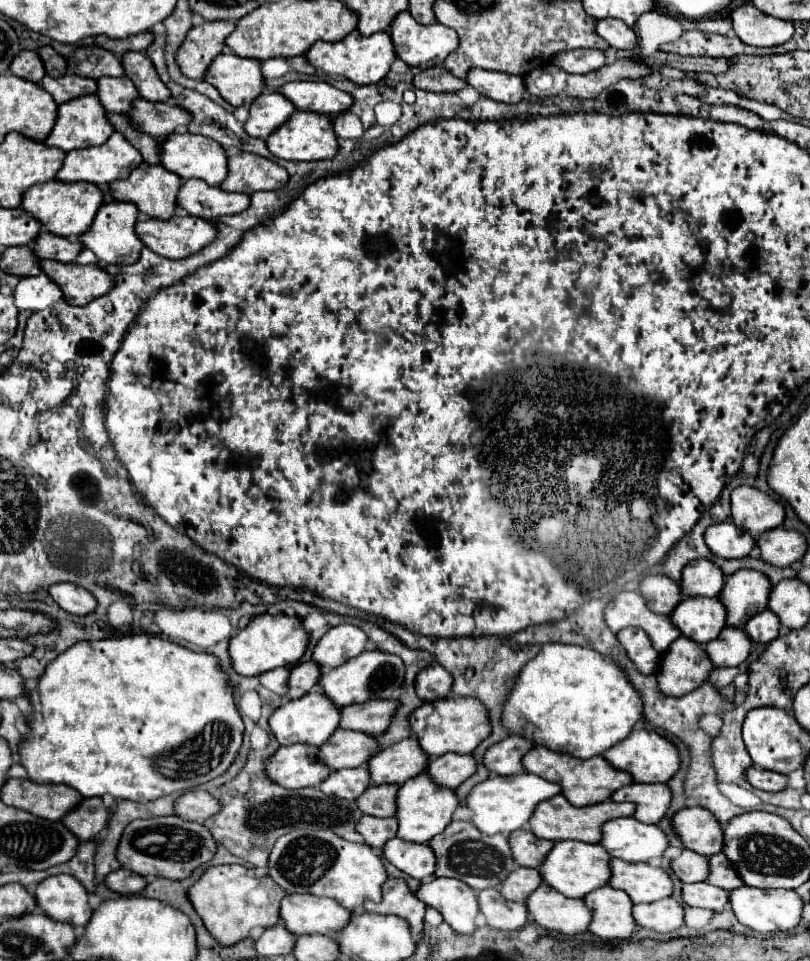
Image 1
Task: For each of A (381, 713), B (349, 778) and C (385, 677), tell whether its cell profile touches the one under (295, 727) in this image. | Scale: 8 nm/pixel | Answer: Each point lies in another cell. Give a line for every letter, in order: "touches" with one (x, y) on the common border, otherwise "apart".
A: touches (339, 716)
B: apart
C: touches (327, 697)

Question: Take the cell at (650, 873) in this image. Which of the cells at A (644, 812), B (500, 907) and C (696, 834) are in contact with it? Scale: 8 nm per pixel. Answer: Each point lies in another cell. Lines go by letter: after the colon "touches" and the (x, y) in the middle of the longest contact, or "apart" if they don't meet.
A: apart
B: apart
C: apart

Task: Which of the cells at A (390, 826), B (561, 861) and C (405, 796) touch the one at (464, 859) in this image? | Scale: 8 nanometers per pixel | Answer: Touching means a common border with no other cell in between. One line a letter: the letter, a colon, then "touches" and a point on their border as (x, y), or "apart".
A: apart
B: apart
C: touches (441, 832)

